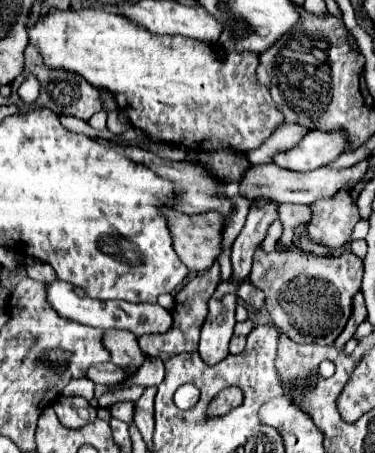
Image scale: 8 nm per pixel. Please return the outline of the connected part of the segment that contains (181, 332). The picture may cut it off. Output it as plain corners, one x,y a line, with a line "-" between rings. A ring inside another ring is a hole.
214,263
208,271
204,271
202,275
196,275
192,281
188,281
182,291
176,293
176,305
172,311
174,317
174,327
172,331
168,331
166,335
144,335
138,339
140,349
148,355
148,357
160,357
162,361
178,355
178,353
194,353
198,351
200,338
200,329
206,321
208,315
208,301
212,297
216,287
220,282
220,267
218,263

